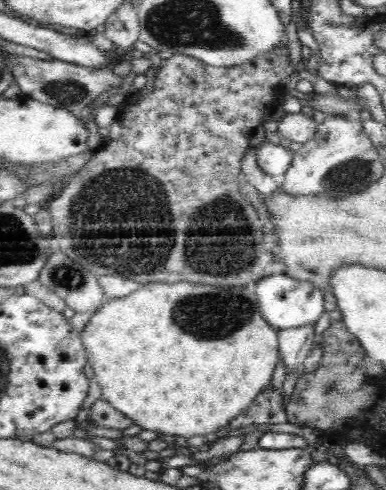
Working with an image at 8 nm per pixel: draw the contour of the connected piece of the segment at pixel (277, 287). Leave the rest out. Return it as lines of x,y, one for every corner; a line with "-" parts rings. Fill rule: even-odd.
286,274
263,276
253,286
260,306
260,313
269,325
278,332
306,324
316,324
325,312
323,298
325,291
313,286
309,281
302,281

